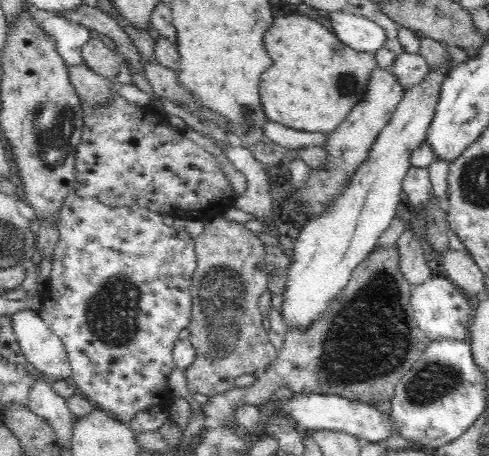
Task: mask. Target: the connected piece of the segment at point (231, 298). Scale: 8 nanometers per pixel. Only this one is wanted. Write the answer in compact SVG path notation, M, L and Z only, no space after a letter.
M214 218L204 222L204 234L194 240L196 250L196 272L192 276L192 320L188 324L190 330L190 342L196 348L194 362L184 370L184 376L188 380L190 394L202 394L202 396L218 396L226 394L236 386L236 378L246 374L264 374L270 364L276 360L278 352L268 340L268 332L264 328L264 318L260 312L260 298L268 290L268 272L266 272L266 246L262 244L262 238L250 232L244 224Z

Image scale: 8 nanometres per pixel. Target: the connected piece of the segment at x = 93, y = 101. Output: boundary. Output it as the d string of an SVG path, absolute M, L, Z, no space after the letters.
M66 64L70 80L76 88L76 92L80 94L84 106L98 106L98 104L106 104L112 98L112 90L108 86L108 78L92 72L88 66L80 64L80 66L72 66Z

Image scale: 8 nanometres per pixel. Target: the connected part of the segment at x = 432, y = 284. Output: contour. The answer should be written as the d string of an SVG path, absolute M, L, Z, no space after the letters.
M432 276L430 280L424 280L422 284L416 284L412 288L410 300L412 300L418 326L430 340L434 342L466 340L466 334L470 330L470 302L468 302L468 296L454 282L450 282L444 276Z

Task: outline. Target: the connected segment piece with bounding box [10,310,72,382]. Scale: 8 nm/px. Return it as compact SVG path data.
M24 310L10 316L10 320L18 346L22 348L26 364L32 370L40 370L58 382L72 378L68 350L62 338L46 326L44 318L38 312Z

